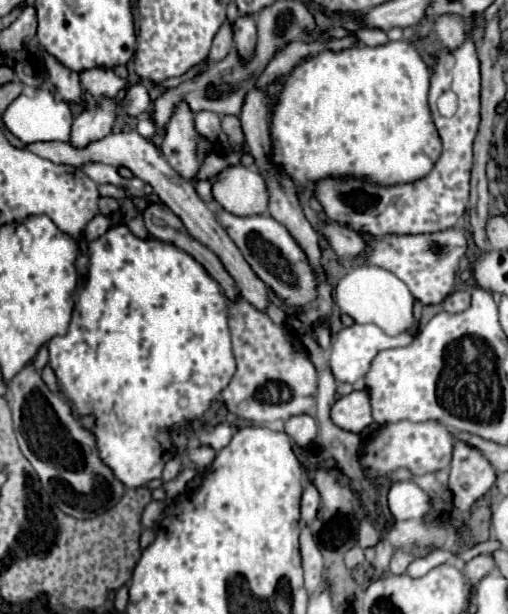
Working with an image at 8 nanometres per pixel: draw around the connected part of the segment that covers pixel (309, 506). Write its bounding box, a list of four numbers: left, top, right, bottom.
[301,482,319,524]

